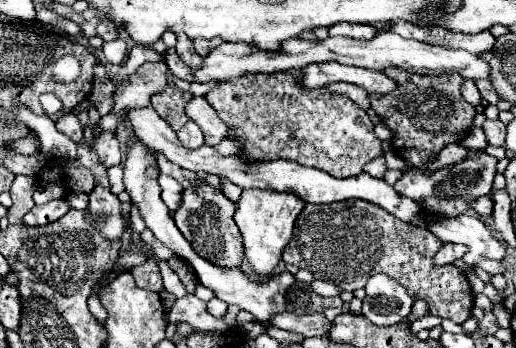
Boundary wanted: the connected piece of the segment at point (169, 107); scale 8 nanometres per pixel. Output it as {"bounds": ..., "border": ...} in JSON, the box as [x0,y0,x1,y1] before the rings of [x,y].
{"bounds":[152,86,192,132],"border":[[[168,86],[160,96],[152,98],[152,108],[172,126],[174,132],[178,132],[188,122],[184,106],[190,100],[192,100],[192,92],[182,92],[174,86]]]}

